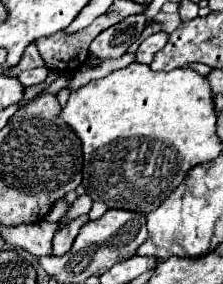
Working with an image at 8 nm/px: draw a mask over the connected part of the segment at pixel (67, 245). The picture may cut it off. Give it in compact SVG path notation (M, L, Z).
M87 215L83 217L77 217L75 221L71 221L63 231L57 231L55 237L53 237L53 255L63 255L71 249L75 237L77 237L77 231L81 229L81 225L85 225L89 221Z

